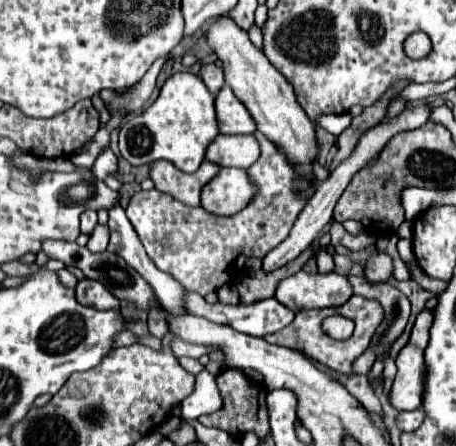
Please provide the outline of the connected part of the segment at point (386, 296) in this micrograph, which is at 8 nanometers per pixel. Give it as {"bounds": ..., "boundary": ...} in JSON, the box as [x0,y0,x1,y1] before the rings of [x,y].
{"bounds":[370,285,410,393],"boundary":[[[370,285],[370,295],[382,303],[384,321],[376,327],[376,333],[370,341],[370,349],[376,357],[384,357],[384,393],[388,393],[394,381],[394,361],[390,357],[390,345],[404,331],[406,321],[410,317],[410,305],[404,293],[400,293],[392,285]]]}

